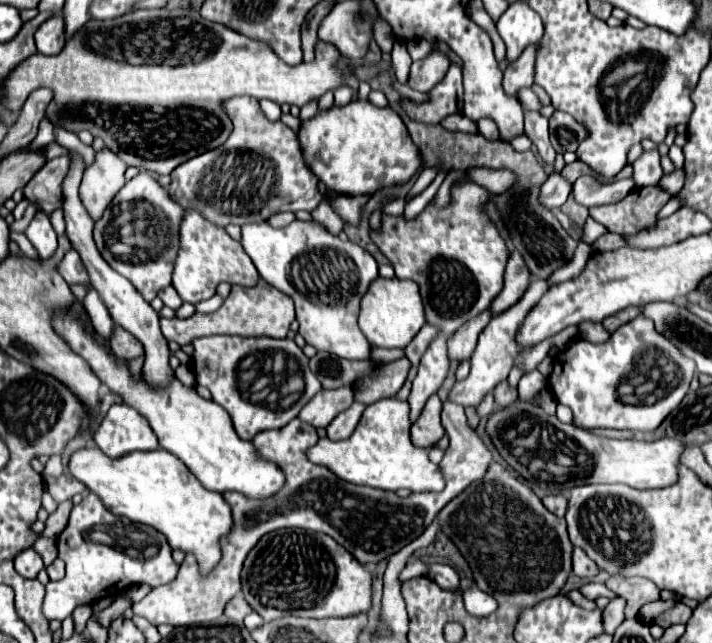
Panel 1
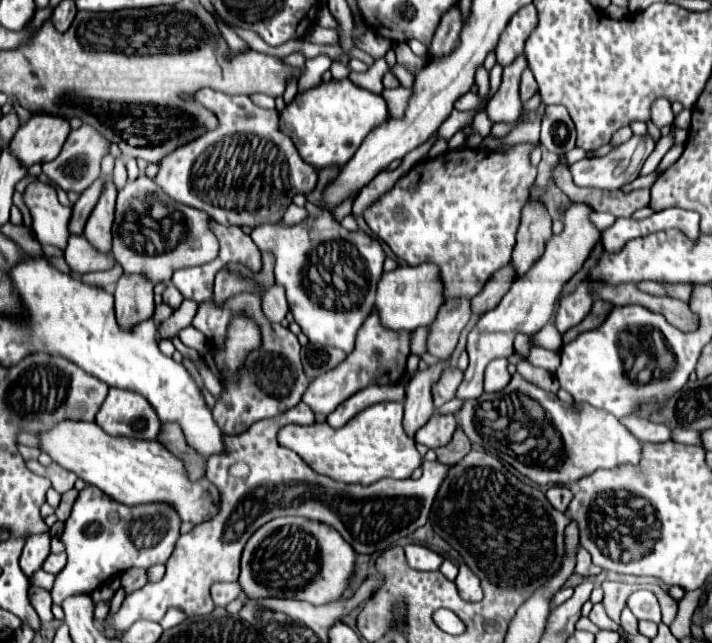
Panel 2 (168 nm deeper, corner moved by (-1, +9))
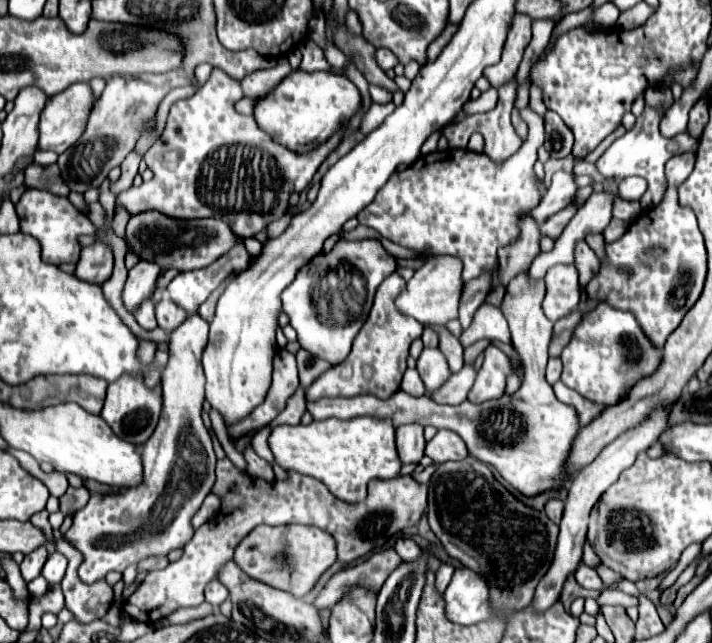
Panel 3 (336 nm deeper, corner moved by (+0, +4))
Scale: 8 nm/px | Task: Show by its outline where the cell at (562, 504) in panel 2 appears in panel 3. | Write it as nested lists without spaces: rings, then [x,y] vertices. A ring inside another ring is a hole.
[[[550,498],[548,502],[546,502],[546,514],[548,514],[548,518],[552,520],[552,522],[560,522],[560,518],[562,518],[562,512],[564,512],[564,502],[560,500],[560,498]]]

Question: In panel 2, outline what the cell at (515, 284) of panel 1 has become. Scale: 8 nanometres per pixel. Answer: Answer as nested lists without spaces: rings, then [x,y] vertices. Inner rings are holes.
[[[531,201],[521,211],[521,225],[517,231],[517,245],[513,249],[513,267],[517,277],[527,273],[527,269],[543,253],[545,241],[551,237],[551,215],[541,201]]]

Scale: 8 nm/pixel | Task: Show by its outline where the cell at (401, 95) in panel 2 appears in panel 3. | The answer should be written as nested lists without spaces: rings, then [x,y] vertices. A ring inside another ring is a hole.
[[[372,102],[372,106],[370,106],[370,110],[366,112],[366,118],[362,120],[362,134],[368,134],[368,132],[372,132],[374,128],[378,128],[384,120],[386,120],[386,116],[390,116],[390,112],[394,112],[394,102],[388,102],[388,104],[374,104]]]

